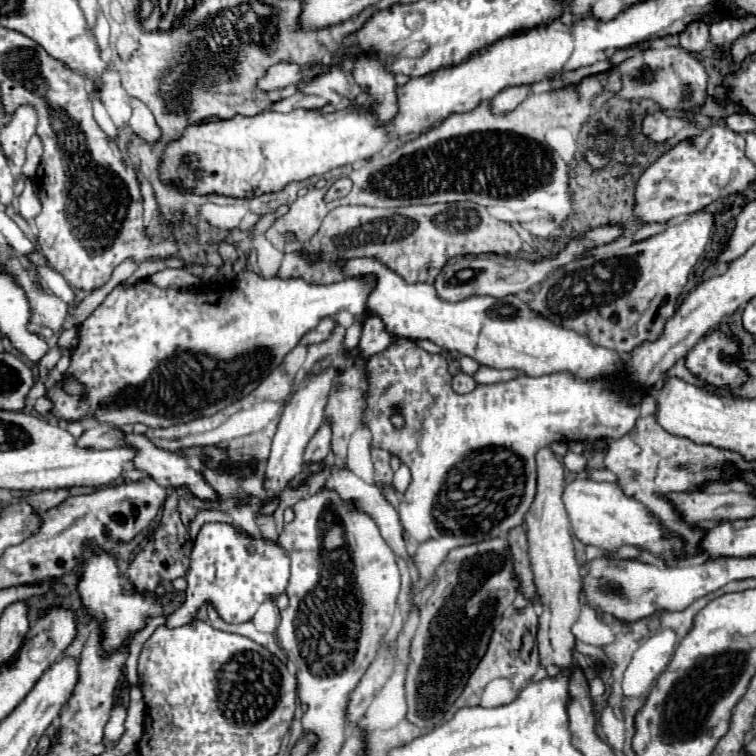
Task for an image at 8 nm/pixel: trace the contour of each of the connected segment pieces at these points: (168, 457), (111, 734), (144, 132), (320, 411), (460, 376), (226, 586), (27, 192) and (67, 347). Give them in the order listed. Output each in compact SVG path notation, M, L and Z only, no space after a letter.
M124 432L124 446L134 446L138 454L134 456L134 468L152 476L162 486L186 486L200 500L216 500L216 492L204 482L204 478L188 466L176 452L156 446L146 434Z
M118 702L118 706L112 708L110 722L106 726L106 744L108 746L114 746L118 738L124 734L124 720L126 720L126 708L122 706L122 702Z
M132 100L132 118L130 118L130 128L144 138L146 142L156 142L160 138L160 128L154 122L152 112L138 100Z
M322 368L320 372L314 372L310 376L310 382L292 396L290 404L282 412L278 432L272 440L272 450L270 450L270 456L268 456L268 462L266 462L266 470L264 470L264 490L272 492L272 496L268 496L260 506L260 512L266 514L266 516L274 514L274 510L280 504L280 492L284 488L288 488L290 482L294 482L294 478L298 478L300 472L302 472L306 444L310 442L310 438L316 434L316 430L324 422L324 406L326 406L326 400L328 400L328 392L332 388L334 374L336 374L334 368Z
M458 372L458 374L454 376L454 380L452 380L452 388L454 388L458 394L472 392L476 386L478 386L478 384L474 382L474 378L468 376L468 374L464 374L464 372Z
M204 524L196 536L190 556L190 570L186 574L188 600L174 610L170 618L166 618L166 628L178 628L192 622L204 602L212 604L222 620L230 624L248 622L266 598L276 598L286 590L288 576L290 560L280 544L238 532L230 524Z
M26 182L26 186L24 186L24 192L20 194L20 198L18 198L18 212L26 218L26 220L32 220L32 218L36 218L38 216L38 212L40 212L40 200L38 200L38 196L36 196L36 190L34 190L34 184L32 182Z
M70 328L70 330L64 330L58 339L57 344L61 348L62 355L70 355L70 352L78 344L78 330L76 328Z

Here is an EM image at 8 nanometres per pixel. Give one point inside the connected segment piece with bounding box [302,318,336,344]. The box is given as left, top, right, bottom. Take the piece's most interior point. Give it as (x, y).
(322, 332)

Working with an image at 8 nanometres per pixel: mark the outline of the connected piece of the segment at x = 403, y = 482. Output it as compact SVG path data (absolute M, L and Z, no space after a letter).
M402 464L396 472L394 472L394 488L402 494L406 488L408 488L408 484L410 484L410 480L412 480L412 474L410 474L410 468L406 466L406 464Z

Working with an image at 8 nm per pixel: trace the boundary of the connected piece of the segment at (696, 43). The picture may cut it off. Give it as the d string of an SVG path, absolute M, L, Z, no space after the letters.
M690 22L686 30L682 30L682 48L688 52L702 52L708 48L710 34L708 22Z

